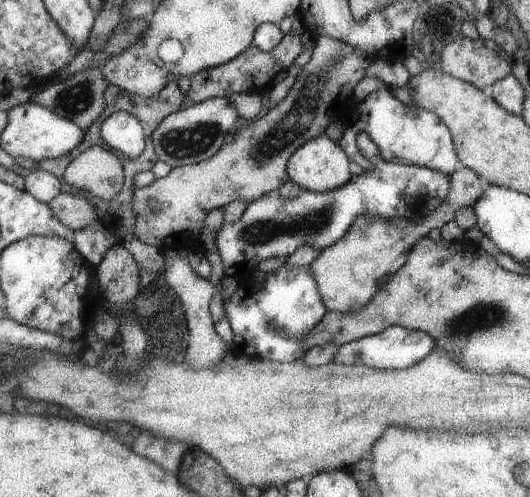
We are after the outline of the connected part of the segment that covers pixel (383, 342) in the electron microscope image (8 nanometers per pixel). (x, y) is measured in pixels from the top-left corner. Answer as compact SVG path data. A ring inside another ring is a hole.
M396 324L377 334L370 334L339 346L334 352L332 362L379 370L403 370L421 362L434 349L435 341L429 333Z

